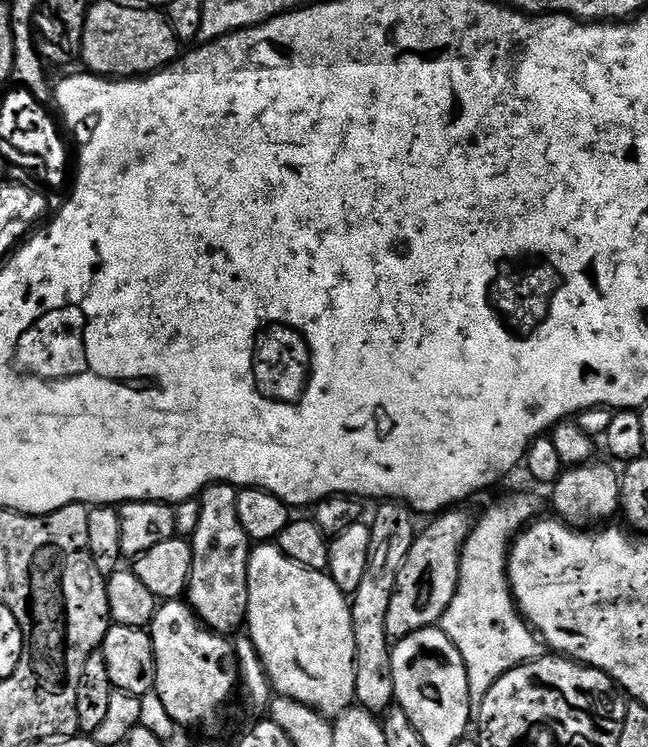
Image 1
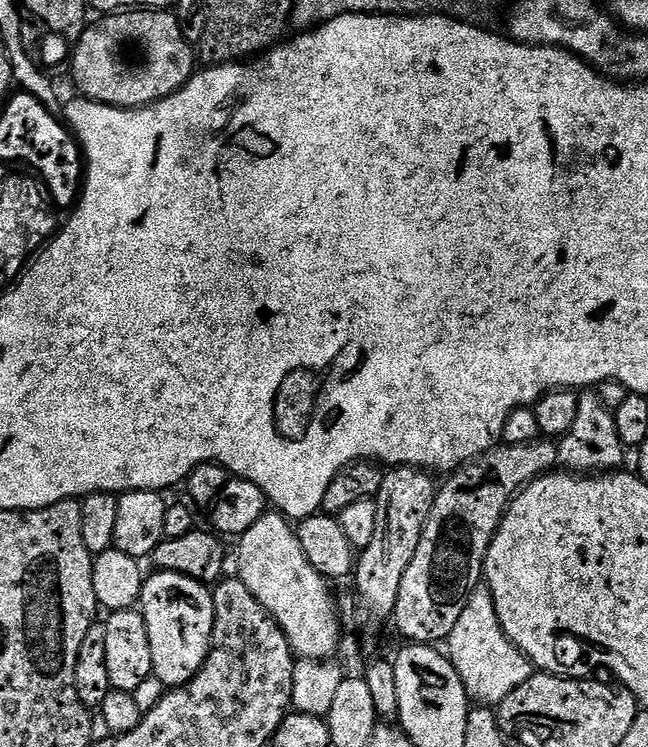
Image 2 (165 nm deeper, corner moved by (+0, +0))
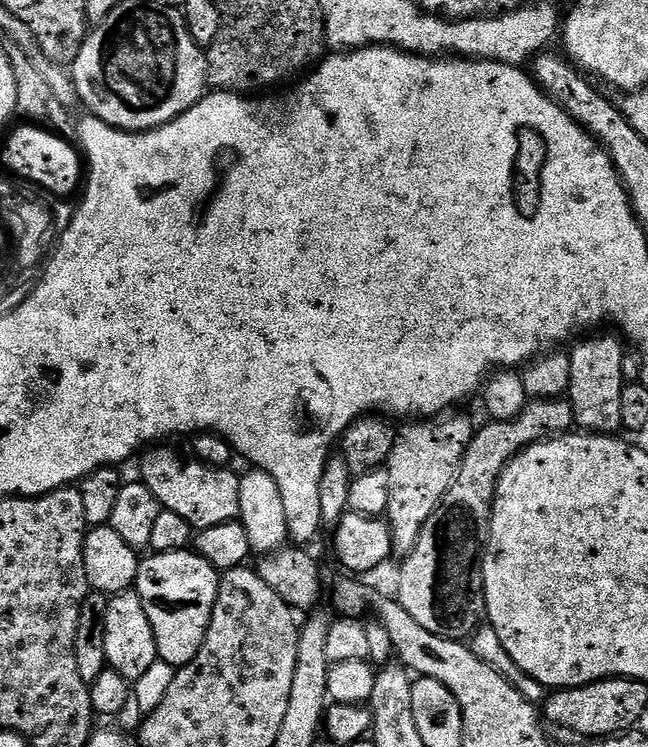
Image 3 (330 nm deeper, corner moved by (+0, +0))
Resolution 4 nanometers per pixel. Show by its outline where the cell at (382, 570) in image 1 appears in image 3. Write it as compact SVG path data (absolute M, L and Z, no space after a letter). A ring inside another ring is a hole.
M452 416L449 420L436 418L431 422L412 422L409 428L399 429L394 450L390 450L387 462L390 474L390 502L386 519L392 535L392 556L409 556L444 495L452 488L462 458L472 442L474 427L464 416Z

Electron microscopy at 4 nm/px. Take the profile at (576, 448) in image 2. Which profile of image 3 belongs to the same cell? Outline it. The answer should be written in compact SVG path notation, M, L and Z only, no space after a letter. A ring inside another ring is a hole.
M592 334L581 339L577 343L581 344L576 349L571 349L570 390L566 398L572 404L577 429L588 434L616 434L624 428L622 390L626 383L624 379L626 344L619 335L616 335L617 337L596 335L600 334Z

